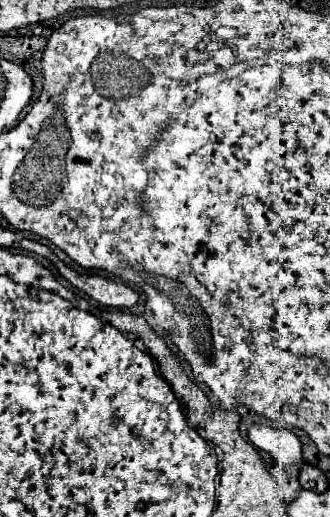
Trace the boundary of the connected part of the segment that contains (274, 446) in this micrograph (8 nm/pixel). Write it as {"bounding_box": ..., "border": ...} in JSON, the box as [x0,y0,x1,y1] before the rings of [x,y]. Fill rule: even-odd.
{"bounding_box":[248,425,304,467],"border":[[[252,425],[248,431],[248,437],[254,443],[254,447],[270,453],[276,459],[276,463],[282,467],[304,465],[302,443],[292,431],[274,429],[268,425]]]}

